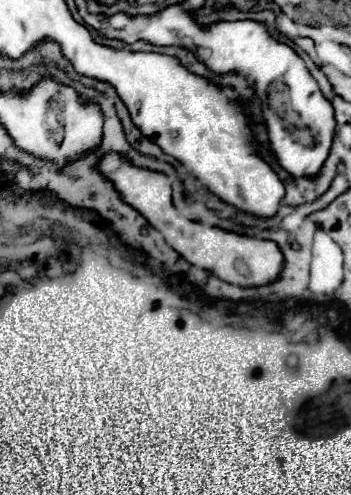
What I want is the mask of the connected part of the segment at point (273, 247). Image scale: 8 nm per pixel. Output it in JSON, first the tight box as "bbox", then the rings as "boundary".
{"bbox":[98,153,284,287],"boundary":[[[116,153],[106,155],[100,161],[98,169],[108,179],[114,181],[124,201],[130,203],[134,209],[138,209],[150,221],[150,225],[156,227],[164,235],[166,243],[172,249],[176,249],[188,263],[202,267],[206,271],[212,271],[218,279],[238,285],[238,287],[262,287],[264,283],[272,283],[272,279],[280,277],[280,271],[284,269],[284,255],[274,241],[250,239],[250,237],[236,235],[218,227],[194,223],[182,217],[172,205],[172,189],[166,175],[134,167],[130,165],[130,161],[126,161],[124,157]]]}

